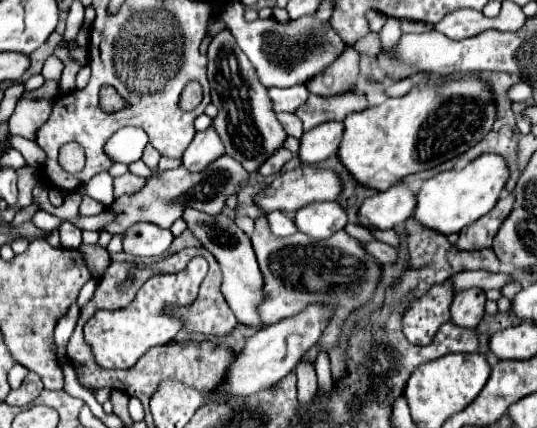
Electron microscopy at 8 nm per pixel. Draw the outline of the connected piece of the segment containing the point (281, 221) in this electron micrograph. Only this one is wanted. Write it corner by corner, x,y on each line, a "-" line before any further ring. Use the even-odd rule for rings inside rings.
274,211
268,215
268,227
270,227
270,233
274,237
288,237
288,235
294,235
296,233
296,225
292,219
288,219
284,213
280,211

